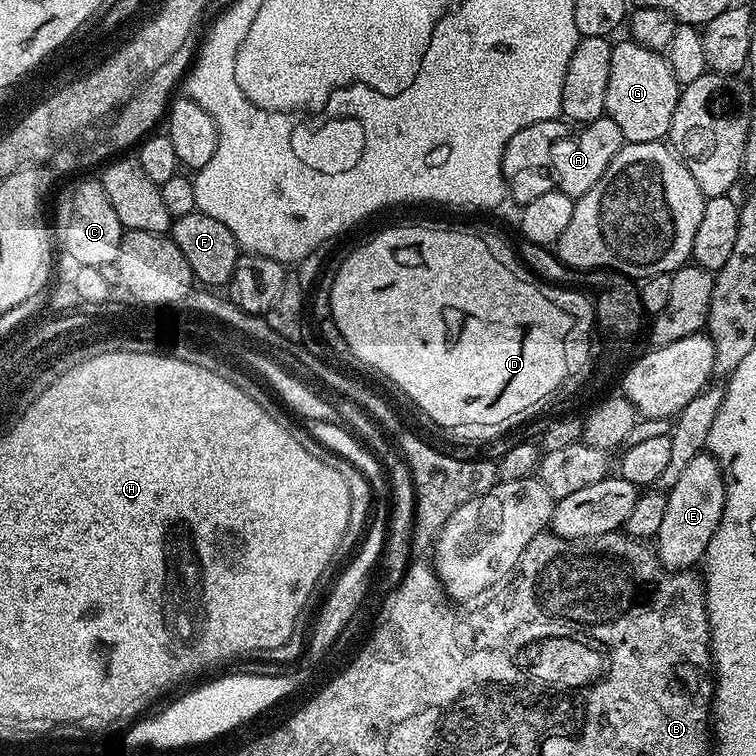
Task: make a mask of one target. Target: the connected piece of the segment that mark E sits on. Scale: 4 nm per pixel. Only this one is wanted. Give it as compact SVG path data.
M707 451L699 452L668 491L666 514L654 538L655 554L665 569L692 570L703 561L706 546L710 546L710 538L714 538L722 522L725 502L724 471L715 456Z

